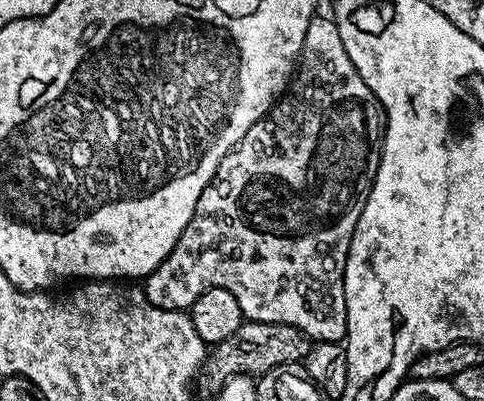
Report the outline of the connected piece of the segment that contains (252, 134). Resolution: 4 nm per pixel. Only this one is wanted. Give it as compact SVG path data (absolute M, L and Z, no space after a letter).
M316 16L308 24L308 32L304 32L304 44L298 54L296 69L284 93L271 106L268 113L263 114L248 132L244 132L241 140L220 160L208 188L200 192L200 200L196 204L196 212L192 220L188 220L188 228L180 236L180 240L172 248L172 252L159 264L156 270L147 274L144 279L146 299L161 310L189 311L197 295L210 287L227 289L232 292L243 315L252 322L275 322L276 324L292 324L298 326L314 342L341 343L346 337L346 301L344 300L344 268L348 248L352 240L352 232L356 228L356 220L360 220L360 212L366 203L368 192L374 183L374 177L382 155L382 139L386 136L386 113L376 100L372 88L364 84L360 72L348 60L348 52L344 52L344 40L340 40L340 32L333 17Z

